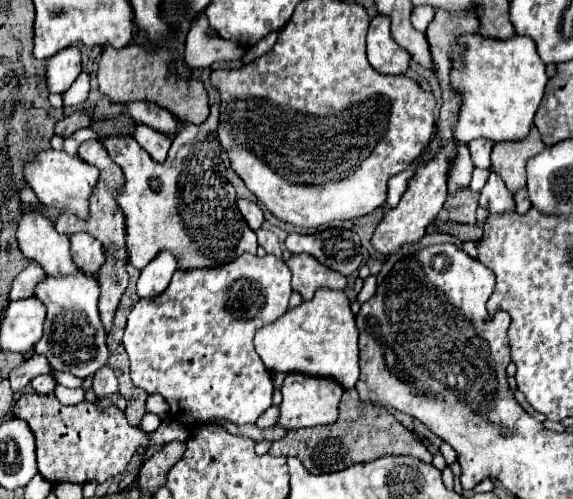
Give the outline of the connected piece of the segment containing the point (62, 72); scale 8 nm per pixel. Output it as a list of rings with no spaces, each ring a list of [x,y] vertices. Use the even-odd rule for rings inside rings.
[[[68,47],[46,61],[46,85],[50,93],[64,93],[82,73],[80,49]]]

